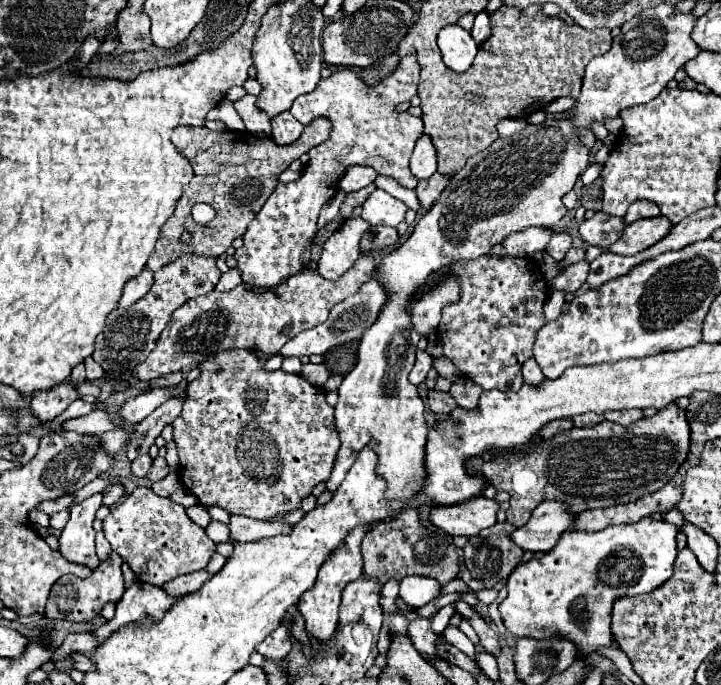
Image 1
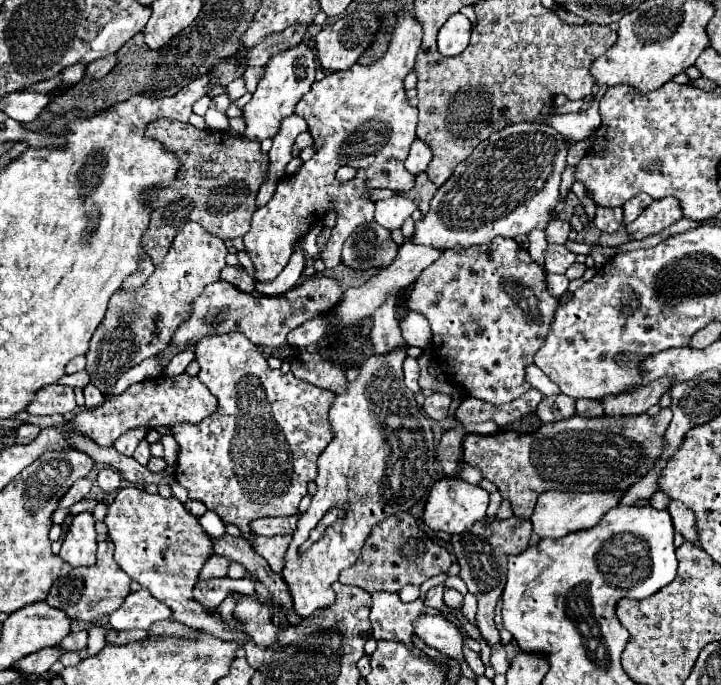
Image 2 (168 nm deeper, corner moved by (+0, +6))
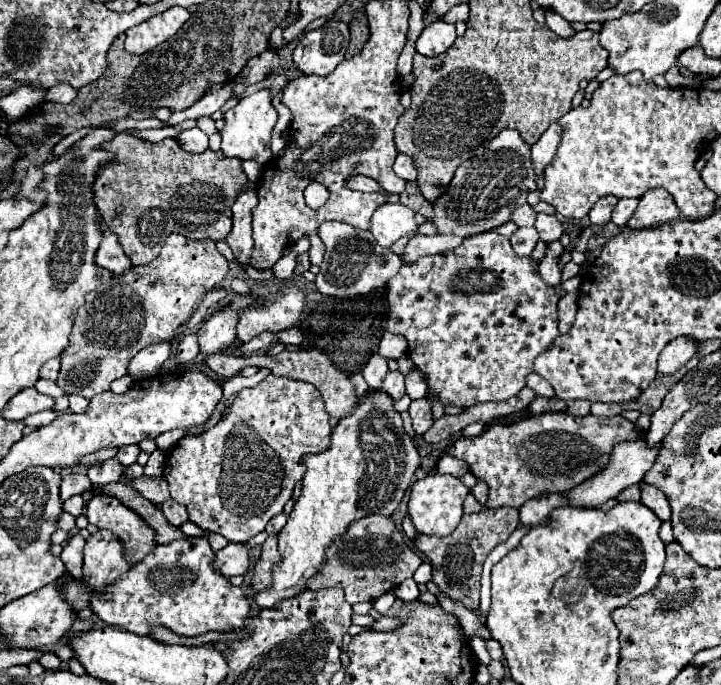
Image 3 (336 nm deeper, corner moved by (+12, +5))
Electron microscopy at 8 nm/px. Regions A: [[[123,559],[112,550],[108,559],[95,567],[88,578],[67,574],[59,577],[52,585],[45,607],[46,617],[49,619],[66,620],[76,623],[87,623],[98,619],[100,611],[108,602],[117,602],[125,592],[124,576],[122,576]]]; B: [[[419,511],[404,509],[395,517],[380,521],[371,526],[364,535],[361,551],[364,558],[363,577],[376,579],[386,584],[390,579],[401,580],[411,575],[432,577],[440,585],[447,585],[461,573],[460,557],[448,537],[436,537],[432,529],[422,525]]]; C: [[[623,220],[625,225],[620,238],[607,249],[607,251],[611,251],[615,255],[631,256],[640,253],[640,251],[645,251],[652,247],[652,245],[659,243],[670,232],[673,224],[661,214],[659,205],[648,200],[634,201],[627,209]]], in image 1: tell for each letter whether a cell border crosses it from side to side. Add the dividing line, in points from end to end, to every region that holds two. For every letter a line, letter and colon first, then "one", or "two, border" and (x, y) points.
A: one
B: one
C: two, border (660, 214), (638, 218), (625, 224)

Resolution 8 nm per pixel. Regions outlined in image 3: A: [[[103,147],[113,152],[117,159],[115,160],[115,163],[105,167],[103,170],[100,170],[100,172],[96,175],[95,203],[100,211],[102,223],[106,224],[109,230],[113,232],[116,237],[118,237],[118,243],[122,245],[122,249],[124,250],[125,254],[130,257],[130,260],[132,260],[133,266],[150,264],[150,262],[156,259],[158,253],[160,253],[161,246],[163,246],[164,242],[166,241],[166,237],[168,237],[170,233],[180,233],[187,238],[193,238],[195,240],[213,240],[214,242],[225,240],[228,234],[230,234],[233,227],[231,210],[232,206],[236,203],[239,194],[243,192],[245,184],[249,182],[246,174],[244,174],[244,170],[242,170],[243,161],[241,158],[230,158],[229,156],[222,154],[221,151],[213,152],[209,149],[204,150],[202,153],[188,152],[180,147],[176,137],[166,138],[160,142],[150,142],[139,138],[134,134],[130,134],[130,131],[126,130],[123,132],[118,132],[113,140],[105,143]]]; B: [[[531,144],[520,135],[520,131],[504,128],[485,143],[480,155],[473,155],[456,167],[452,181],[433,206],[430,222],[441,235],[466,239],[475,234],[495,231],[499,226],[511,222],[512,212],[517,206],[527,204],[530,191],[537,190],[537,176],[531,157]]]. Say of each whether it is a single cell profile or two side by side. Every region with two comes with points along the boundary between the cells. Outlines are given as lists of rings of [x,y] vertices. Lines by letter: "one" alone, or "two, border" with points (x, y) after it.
A: one
B: one

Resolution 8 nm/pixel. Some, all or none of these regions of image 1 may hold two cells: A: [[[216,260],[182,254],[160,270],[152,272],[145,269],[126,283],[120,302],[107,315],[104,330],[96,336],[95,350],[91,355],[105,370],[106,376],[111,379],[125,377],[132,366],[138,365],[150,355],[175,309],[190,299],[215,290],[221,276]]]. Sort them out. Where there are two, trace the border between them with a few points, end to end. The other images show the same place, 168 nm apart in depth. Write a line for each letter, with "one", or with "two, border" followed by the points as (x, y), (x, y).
A: two, border (154, 272), (151, 286), (140, 298), (126, 308), (117, 306)

